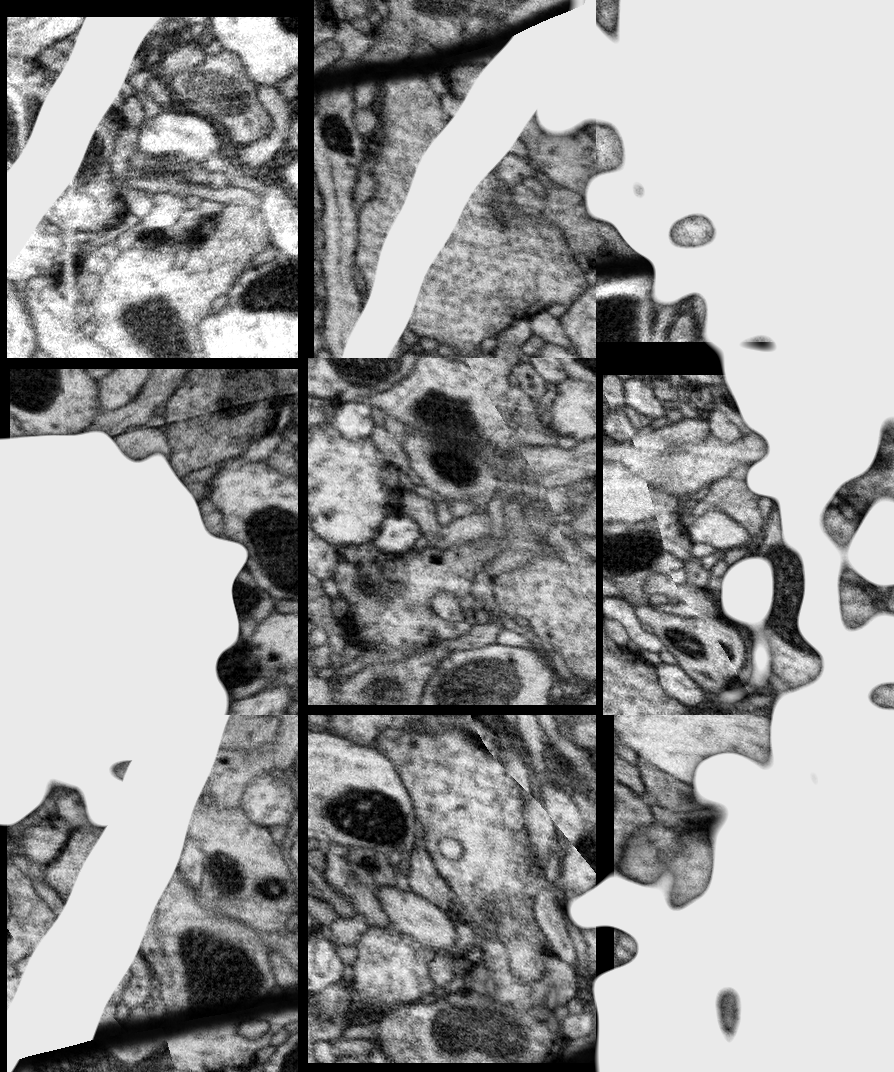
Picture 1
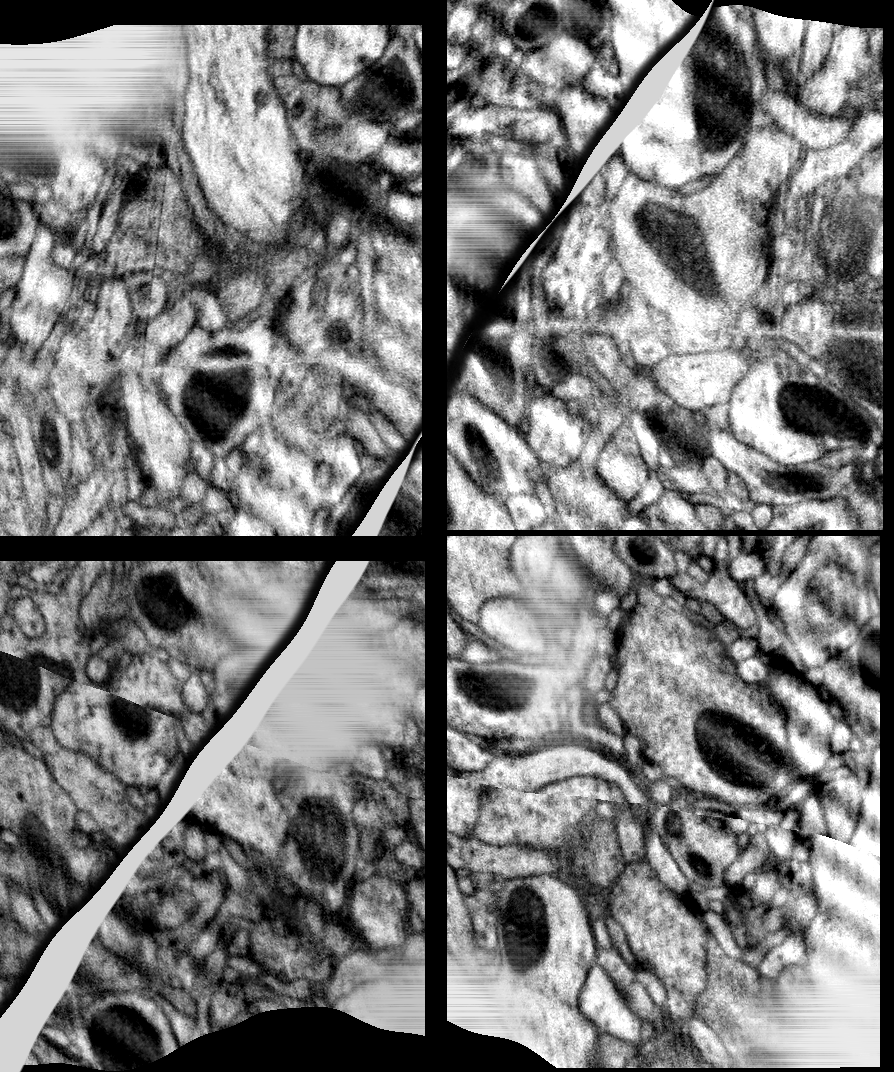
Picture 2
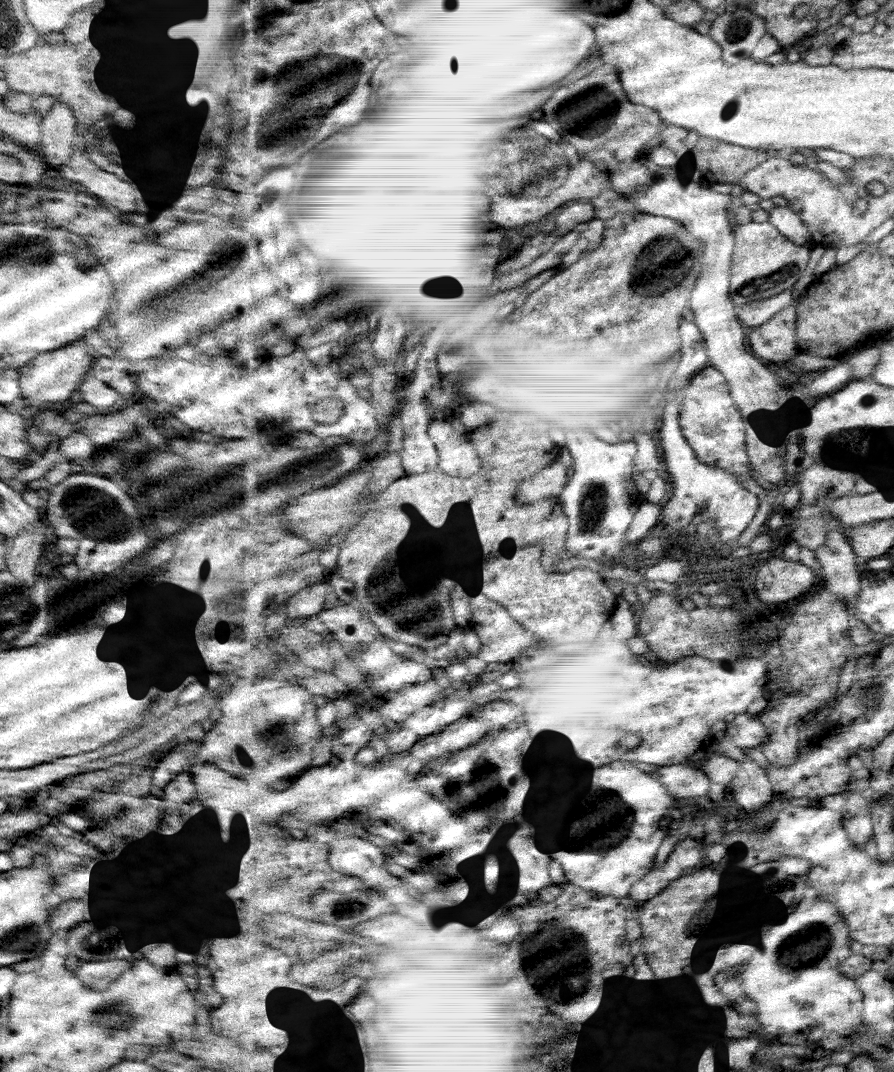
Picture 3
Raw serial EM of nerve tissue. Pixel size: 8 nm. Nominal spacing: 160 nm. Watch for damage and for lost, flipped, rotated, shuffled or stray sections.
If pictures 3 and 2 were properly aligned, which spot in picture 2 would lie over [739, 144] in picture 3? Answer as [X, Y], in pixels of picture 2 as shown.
[852, 818]

